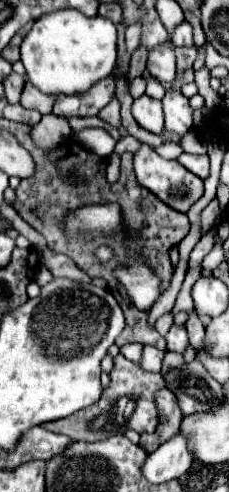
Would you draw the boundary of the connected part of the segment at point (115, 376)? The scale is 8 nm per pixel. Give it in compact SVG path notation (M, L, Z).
M116 355L114 369L110 373L110 385L94 405L80 409L78 413L66 419L44 423L42 427L54 433L68 435L74 441L102 441L118 433L122 435L128 429L134 429L136 433L154 433L158 425L154 393L162 387L164 387L164 381L160 373L148 373L138 363L128 361L124 355Z

